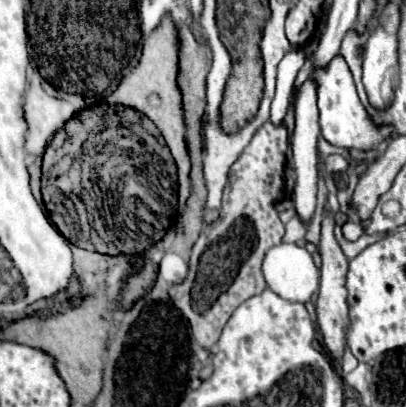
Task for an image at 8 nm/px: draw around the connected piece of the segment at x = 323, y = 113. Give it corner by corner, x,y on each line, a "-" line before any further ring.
336,54
326,68
312,70
310,80
316,84
316,96
318,96
318,126
320,136
328,140
332,146
338,148
358,148
358,150
370,150
380,146
390,136
390,126
376,128
364,110
360,98
356,96
356,86
352,80
352,72
344,60
342,54

